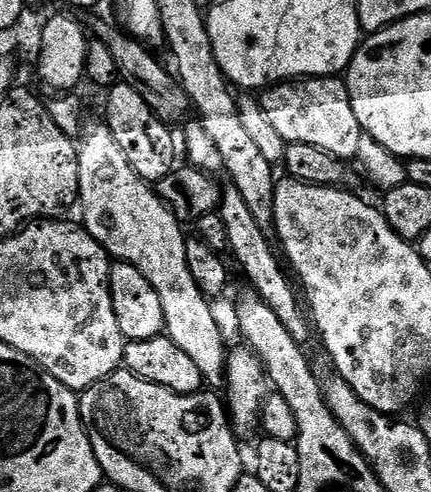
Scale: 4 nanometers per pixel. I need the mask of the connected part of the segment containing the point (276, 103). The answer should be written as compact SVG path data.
M341 77L300 78L280 82L277 86L261 91L260 101L268 120L276 132L284 136L287 144L316 144L316 148L324 148L337 158L357 159L363 135L362 125L356 120L356 112L352 112L352 100Z

